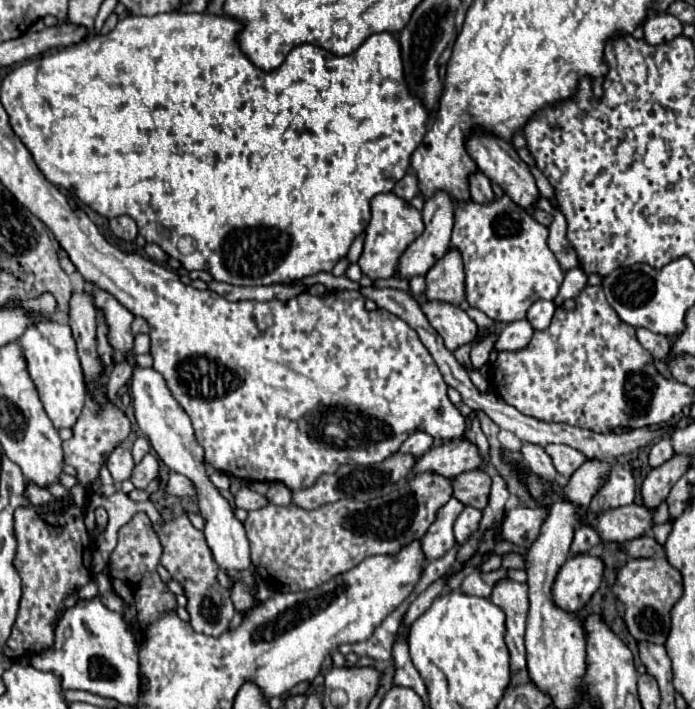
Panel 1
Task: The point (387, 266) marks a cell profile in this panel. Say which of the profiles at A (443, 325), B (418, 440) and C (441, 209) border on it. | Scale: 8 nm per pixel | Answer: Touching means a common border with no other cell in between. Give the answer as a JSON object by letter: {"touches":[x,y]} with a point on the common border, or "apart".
{"A":"apart","B":"apart","C":{"touches":[411,243]}}

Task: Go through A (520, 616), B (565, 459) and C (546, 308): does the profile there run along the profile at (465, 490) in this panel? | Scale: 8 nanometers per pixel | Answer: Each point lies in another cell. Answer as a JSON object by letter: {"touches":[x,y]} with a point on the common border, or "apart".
{"A":"apart","B":"apart","C":"apart"}

